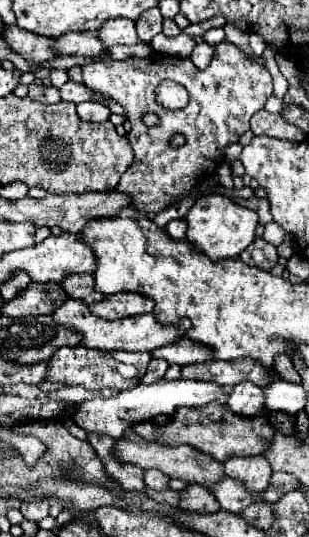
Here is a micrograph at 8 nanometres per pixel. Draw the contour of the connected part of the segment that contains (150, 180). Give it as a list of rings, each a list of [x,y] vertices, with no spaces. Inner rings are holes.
[[[221,41],[219,45],[213,47],[213,59],[209,63],[209,67],[205,71],[199,71],[191,59],[179,59],[179,57],[167,57],[167,55],[159,55],[159,53],[151,53],[145,59],[125,59],[125,61],[105,61],[105,63],[89,63],[83,67],[83,79],[85,85],[91,91],[101,93],[103,97],[113,99],[115,103],[119,103],[125,111],[127,111],[127,119],[131,123],[131,131],[127,133],[127,139],[135,151],[135,163],[125,171],[125,175],[121,177],[117,189],[119,193],[125,193],[127,197],[131,197],[131,205],[141,211],[141,213],[159,213],[163,209],[169,209],[171,205],[179,203],[179,199],[187,197],[193,187],[199,183],[199,179],[209,177],[217,171],[217,167],[223,163],[223,151],[225,147],[229,147],[231,143],[237,143],[239,137],[249,131],[249,119],[253,117],[253,113],[257,113],[259,109],[265,107],[267,99],[273,95],[273,85],[271,85],[271,75],[269,71],[251,61],[239,47],[235,47],[231,41]],[[163,79],[171,79],[179,85],[183,85],[189,91],[189,105],[181,111],[167,111],[163,107],[159,107],[159,103],[155,101],[155,87],[163,81]],[[145,113],[155,113],[159,115],[159,125],[155,127],[147,127],[143,125],[143,115]],[[181,133],[185,135],[185,145],[179,149],[173,149],[169,145],[169,139]]]

